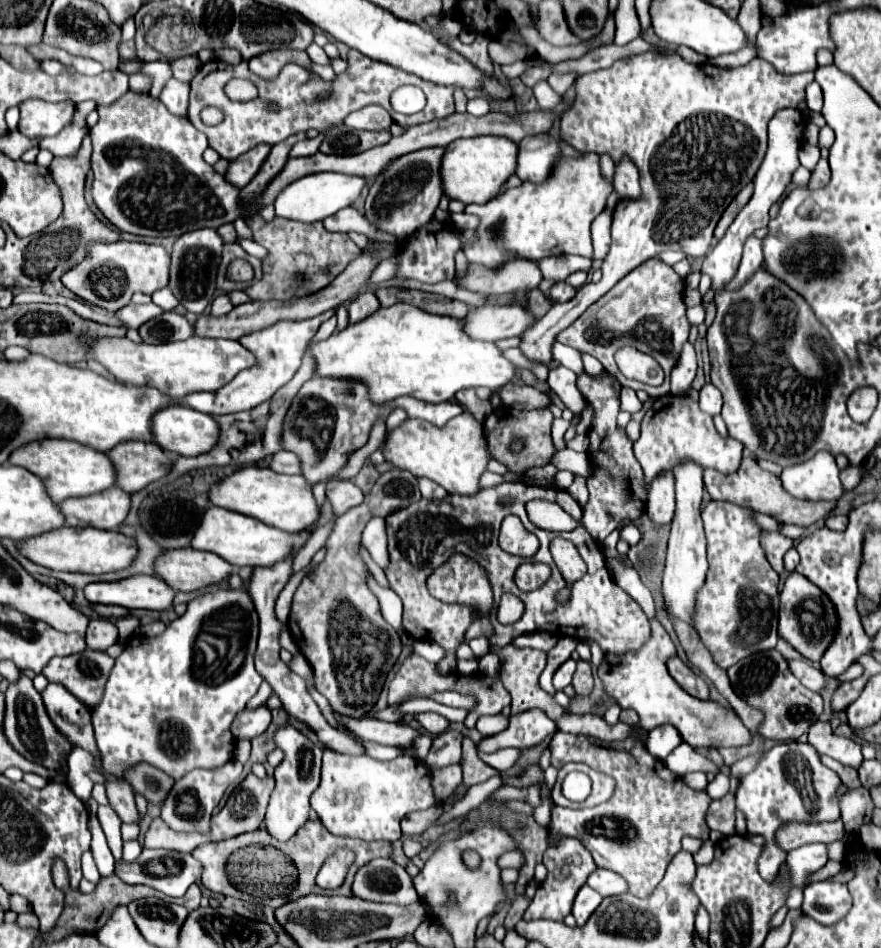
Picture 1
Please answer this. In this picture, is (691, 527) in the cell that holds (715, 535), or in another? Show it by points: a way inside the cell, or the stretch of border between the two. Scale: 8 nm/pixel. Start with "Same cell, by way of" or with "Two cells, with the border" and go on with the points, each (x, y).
Two cells, with the border (693, 612), (697, 590), (702, 587), (709, 567), (707, 541), (701, 518), (701, 508), (705, 501)

